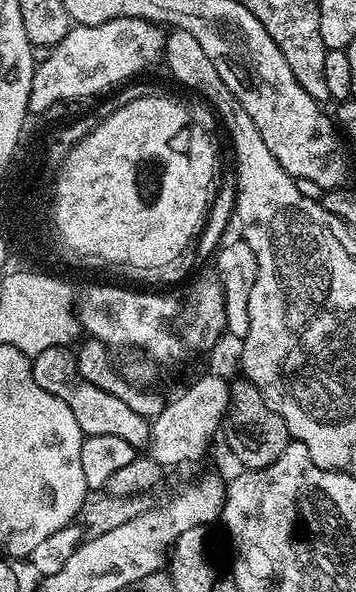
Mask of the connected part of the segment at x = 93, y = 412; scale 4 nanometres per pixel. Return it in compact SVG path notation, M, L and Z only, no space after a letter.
M67 347L44 348L44 352L33 355L30 367L36 384L40 384L44 392L52 392L57 398L64 400L68 408L72 408L72 416L76 416L76 424L80 424L83 435L121 436L136 448L145 447L149 443L150 422L128 408L119 396L114 396L112 392L106 392L82 378L78 374L75 355Z

